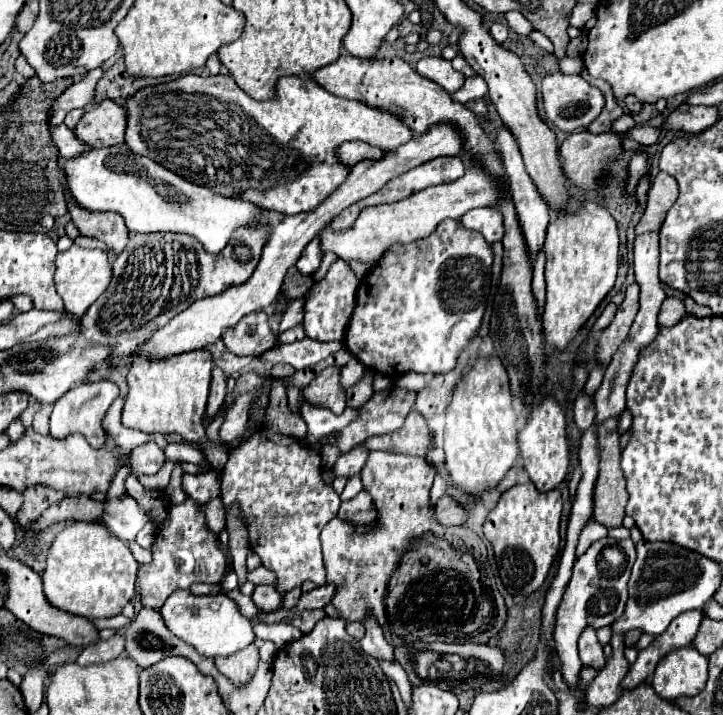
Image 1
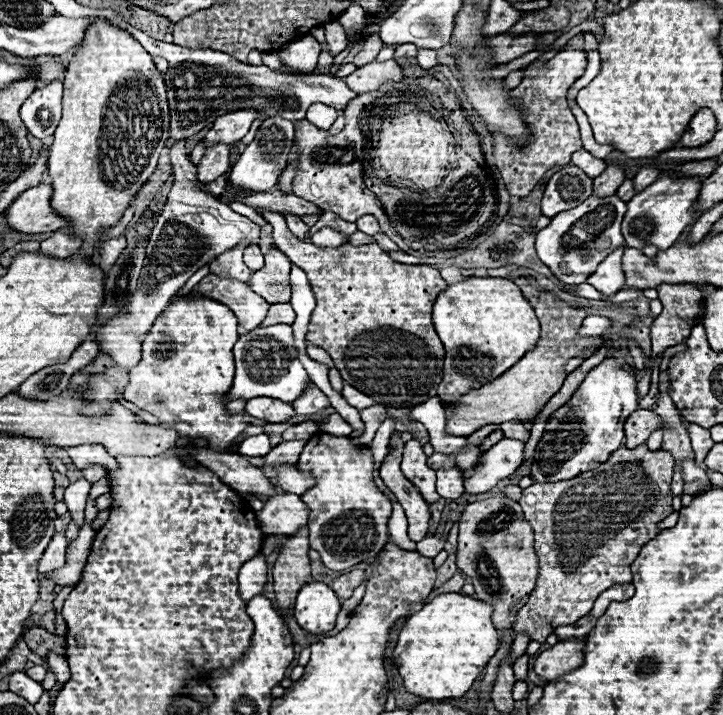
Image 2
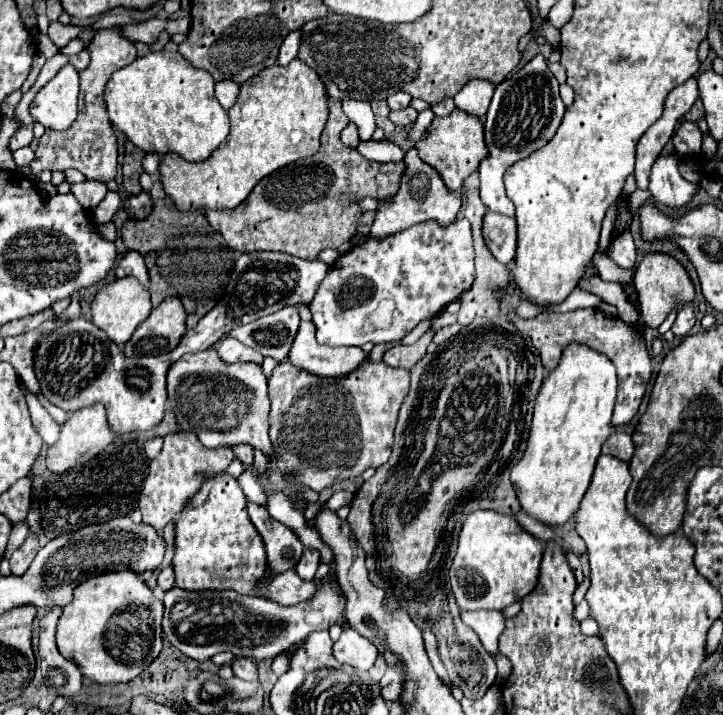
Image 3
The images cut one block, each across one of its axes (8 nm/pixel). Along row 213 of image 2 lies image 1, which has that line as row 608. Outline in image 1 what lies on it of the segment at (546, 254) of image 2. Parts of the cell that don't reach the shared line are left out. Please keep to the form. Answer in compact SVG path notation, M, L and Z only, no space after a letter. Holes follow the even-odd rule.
M606 536L598 542L594 542L574 564L572 580L566 586L566 592L562 598L562 608L558 610L554 640L556 640L558 656L562 660L562 676L576 694L580 694L576 690L576 680L578 680L578 672L582 668L582 662L578 660L576 640L586 626L594 626L594 628L610 626L614 620L618 620L618 616L622 616L622 612L626 608L626 600L628 600L628 578L630 578L630 568L634 564L634 560L636 560L636 548L630 538L614 540L614 538Z

